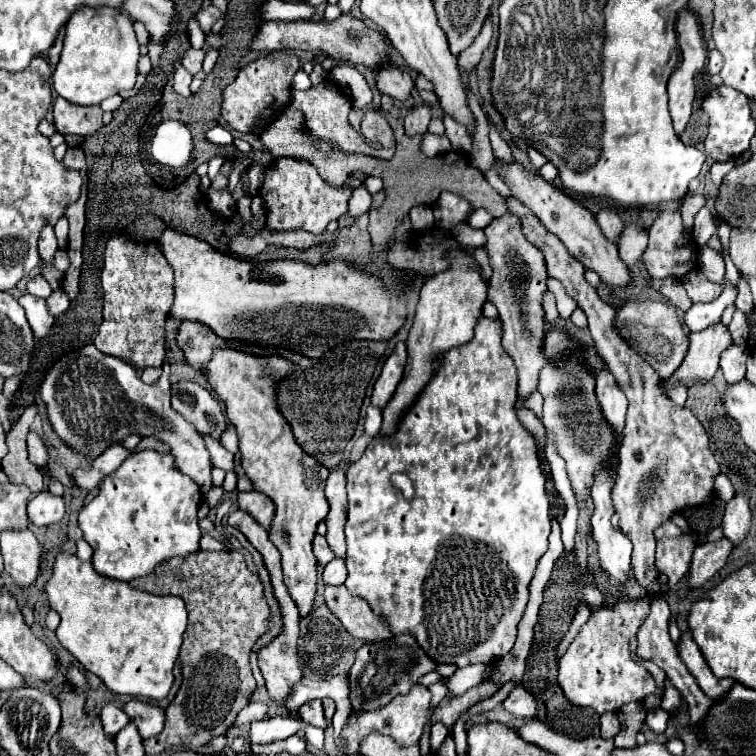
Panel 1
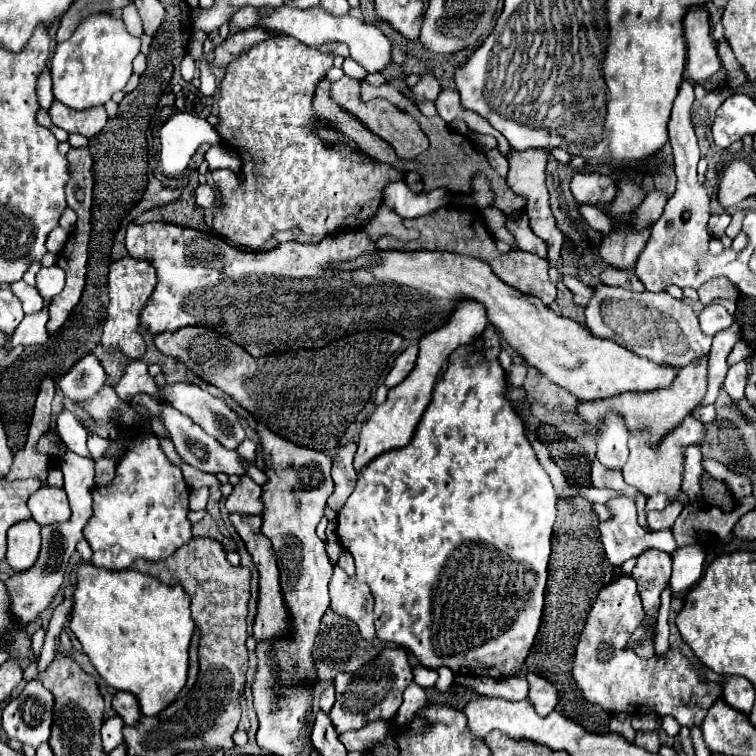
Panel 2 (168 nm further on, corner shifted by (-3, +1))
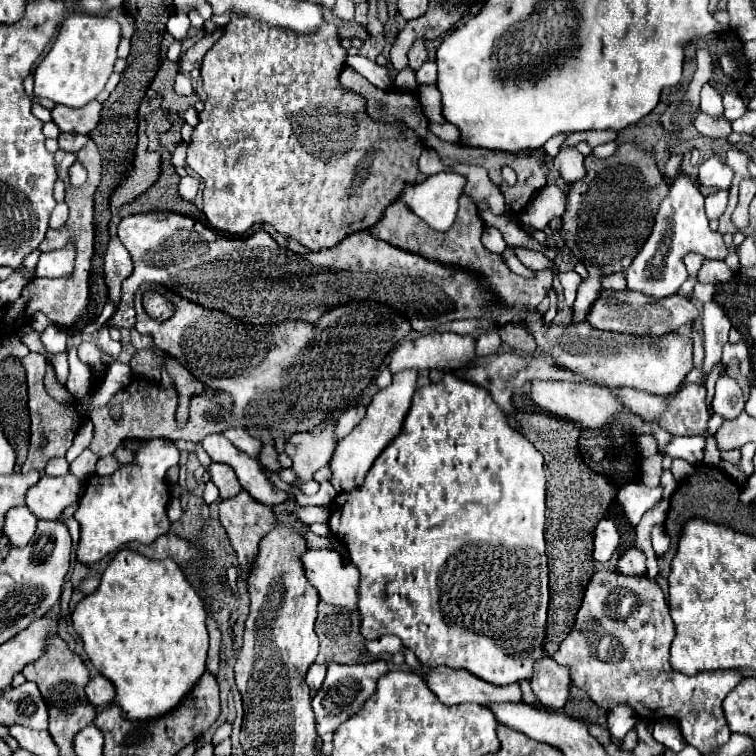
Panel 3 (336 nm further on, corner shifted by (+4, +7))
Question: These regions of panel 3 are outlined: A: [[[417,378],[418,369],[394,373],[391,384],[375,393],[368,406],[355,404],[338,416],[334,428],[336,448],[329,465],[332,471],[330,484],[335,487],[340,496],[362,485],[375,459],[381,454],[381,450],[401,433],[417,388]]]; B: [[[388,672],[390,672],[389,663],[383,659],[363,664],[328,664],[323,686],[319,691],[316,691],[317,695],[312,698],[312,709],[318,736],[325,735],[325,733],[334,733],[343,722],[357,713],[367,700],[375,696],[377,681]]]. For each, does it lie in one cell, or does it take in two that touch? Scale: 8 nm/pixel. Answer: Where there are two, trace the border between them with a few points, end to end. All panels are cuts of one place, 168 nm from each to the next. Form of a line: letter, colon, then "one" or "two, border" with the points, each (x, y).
A: two, border (366, 406), (364, 415), (357, 424), (336, 444)
B: one

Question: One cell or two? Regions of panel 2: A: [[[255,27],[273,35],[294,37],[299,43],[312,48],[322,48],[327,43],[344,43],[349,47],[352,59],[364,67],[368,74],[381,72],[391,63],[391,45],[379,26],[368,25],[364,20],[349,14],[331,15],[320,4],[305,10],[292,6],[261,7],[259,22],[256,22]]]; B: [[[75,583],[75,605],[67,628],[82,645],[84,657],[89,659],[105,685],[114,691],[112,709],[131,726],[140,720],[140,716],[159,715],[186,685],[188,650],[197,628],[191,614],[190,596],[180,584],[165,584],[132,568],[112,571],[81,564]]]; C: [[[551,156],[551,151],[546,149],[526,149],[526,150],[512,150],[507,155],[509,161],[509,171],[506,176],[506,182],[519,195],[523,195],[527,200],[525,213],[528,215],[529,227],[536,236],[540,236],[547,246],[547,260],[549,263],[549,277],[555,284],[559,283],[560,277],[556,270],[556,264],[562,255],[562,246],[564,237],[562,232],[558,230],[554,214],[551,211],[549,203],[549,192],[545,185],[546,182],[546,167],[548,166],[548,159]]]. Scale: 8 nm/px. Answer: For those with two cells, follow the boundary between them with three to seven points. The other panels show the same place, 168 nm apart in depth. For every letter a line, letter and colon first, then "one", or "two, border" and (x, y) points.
A: one
B: two, border (114, 691), (116, 689), (129, 692), (137, 701), (141, 715)
C: one

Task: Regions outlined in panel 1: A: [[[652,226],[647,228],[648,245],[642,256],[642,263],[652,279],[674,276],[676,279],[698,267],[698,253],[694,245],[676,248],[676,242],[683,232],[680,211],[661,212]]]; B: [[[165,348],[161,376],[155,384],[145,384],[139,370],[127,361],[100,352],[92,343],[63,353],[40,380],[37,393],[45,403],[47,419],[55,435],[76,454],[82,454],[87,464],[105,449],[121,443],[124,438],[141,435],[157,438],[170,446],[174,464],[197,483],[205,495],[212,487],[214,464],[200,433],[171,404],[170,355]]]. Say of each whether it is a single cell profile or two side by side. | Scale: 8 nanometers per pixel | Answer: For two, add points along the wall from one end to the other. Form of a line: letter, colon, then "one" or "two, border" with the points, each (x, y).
A: one
B: one

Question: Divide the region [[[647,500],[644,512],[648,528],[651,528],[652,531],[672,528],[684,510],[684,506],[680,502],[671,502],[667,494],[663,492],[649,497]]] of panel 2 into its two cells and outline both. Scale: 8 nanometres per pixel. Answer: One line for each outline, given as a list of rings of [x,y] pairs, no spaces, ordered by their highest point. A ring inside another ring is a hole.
[[[661,492],[656,494],[653,497],[649,497],[647,498],[647,503],[644,509],[644,512],[646,514],[646,511],[652,511],[652,510],[656,510],[656,511],[661,511],[662,509],[665,509],[665,507],[667,507],[667,505],[671,504],[671,501],[669,500],[669,497],[667,496],[667,494]]]
[[[671,502],[665,509],[661,511],[646,511],[646,521],[648,522],[648,528],[652,531],[672,528],[674,522],[678,520],[678,516],[684,510],[684,506],[680,502]]]

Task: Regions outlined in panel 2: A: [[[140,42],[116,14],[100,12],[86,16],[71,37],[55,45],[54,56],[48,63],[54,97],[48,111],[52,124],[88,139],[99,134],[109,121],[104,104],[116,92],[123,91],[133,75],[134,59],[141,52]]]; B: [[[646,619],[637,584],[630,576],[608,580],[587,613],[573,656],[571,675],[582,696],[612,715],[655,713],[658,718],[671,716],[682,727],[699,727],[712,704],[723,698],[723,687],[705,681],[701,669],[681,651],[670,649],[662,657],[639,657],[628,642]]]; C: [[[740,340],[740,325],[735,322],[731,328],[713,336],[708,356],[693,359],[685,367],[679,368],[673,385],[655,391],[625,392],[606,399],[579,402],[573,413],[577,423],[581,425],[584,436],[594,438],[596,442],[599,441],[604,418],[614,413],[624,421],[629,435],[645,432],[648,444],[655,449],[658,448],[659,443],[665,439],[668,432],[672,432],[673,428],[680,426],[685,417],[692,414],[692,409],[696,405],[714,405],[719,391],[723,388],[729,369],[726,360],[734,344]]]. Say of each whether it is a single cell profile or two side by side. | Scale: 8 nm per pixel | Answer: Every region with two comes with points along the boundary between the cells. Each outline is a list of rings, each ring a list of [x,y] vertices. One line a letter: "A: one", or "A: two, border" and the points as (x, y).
A: two, border (54, 100), (59, 100), (75, 110), (89, 108), (98, 104), (103, 106)
B: one
C: two, border (707, 356), (706, 389), (699, 403)

